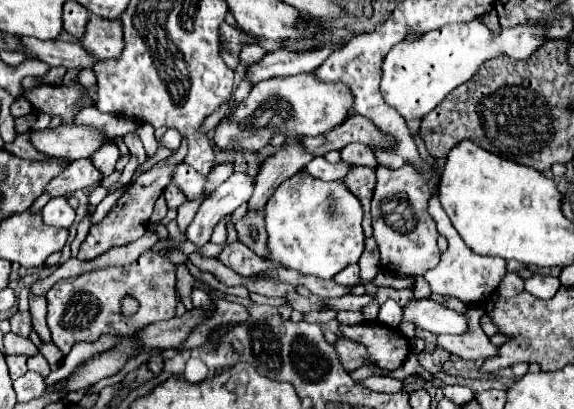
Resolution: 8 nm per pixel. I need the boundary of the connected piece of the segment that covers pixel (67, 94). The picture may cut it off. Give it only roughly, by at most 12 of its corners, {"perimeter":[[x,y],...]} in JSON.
{"perimeter":[[42,84],[26,96],[34,112],[70,124],[80,110],[80,90]]}

